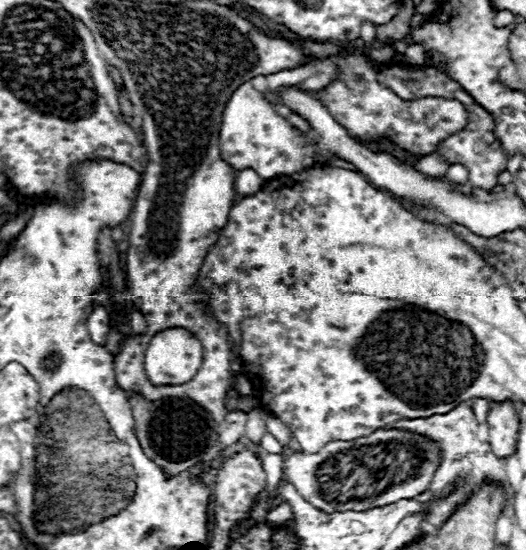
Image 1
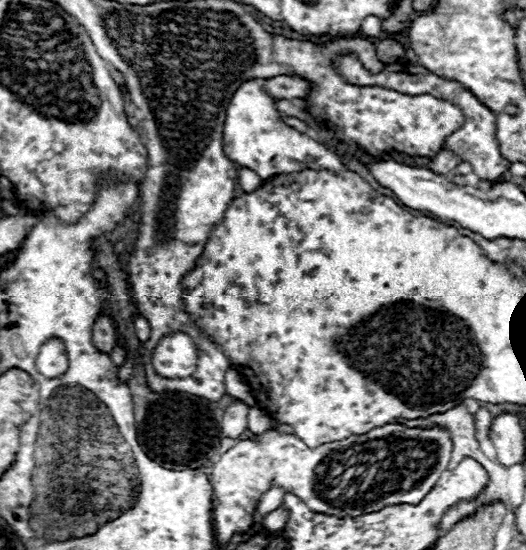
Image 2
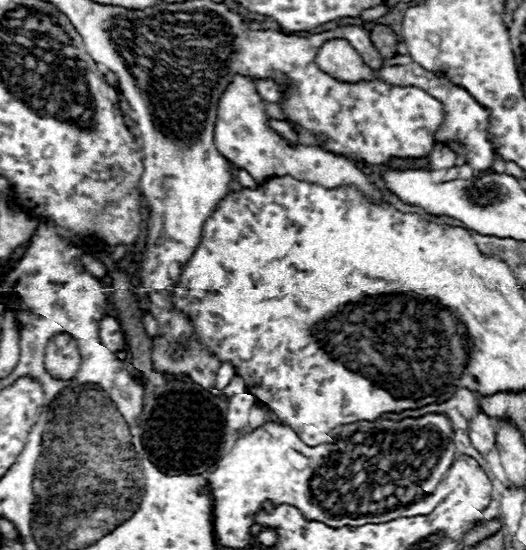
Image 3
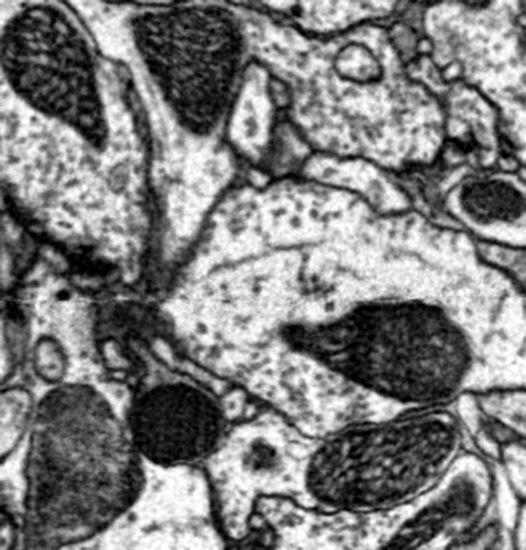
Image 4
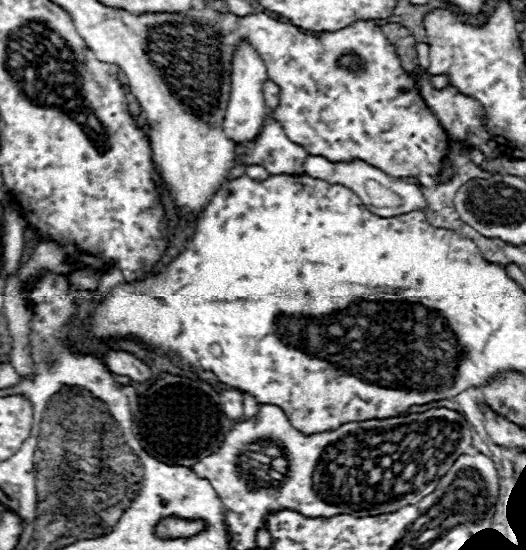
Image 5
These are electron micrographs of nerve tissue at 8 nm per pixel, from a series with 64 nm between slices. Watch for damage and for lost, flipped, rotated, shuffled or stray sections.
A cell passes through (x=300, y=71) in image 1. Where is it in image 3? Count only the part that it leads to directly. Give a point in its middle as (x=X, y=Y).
(x=270, y=91)

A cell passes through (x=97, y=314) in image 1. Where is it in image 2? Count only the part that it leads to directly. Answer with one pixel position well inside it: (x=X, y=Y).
(x=104, y=332)

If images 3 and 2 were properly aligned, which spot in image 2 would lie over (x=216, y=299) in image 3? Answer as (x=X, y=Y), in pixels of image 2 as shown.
(x=216, y=307)

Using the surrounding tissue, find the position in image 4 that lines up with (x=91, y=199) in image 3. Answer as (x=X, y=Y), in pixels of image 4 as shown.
(x=90, y=208)

